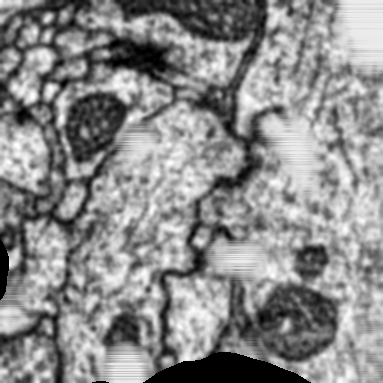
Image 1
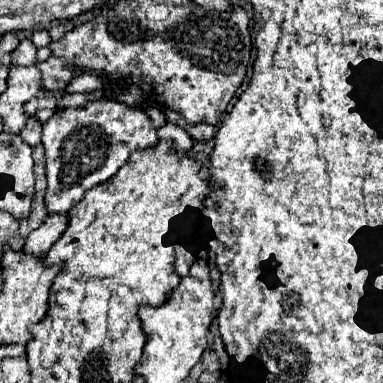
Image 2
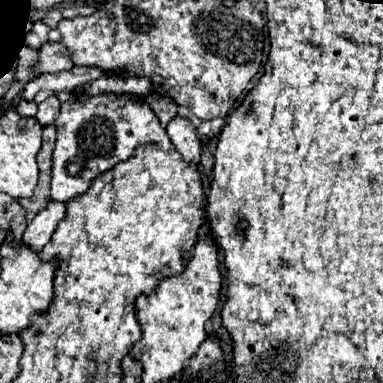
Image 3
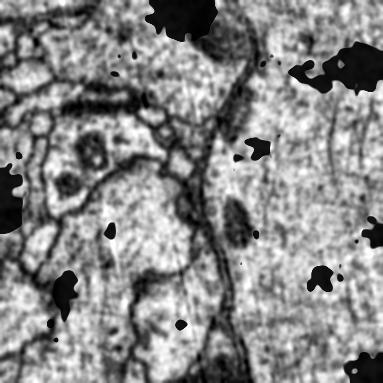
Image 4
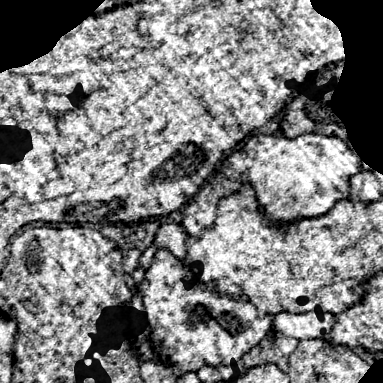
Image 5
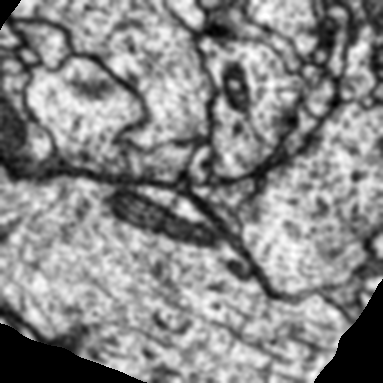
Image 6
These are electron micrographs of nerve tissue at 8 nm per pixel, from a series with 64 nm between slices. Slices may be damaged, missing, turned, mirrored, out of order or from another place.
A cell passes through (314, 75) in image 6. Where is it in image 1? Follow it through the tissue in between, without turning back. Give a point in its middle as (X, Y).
(42, 114)

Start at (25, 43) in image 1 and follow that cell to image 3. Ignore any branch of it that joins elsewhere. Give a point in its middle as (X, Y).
(40, 35)

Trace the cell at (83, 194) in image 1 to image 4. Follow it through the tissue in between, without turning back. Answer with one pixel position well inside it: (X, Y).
(37, 248)

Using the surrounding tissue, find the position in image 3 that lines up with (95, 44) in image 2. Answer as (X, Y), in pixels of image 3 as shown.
(109, 32)

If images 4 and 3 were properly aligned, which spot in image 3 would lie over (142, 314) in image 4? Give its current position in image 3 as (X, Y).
(141, 305)

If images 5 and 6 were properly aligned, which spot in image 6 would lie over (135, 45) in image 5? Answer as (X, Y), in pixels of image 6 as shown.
(65, 313)

